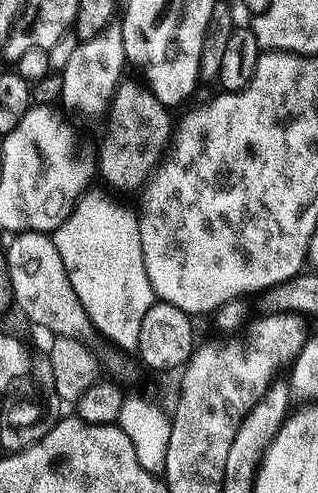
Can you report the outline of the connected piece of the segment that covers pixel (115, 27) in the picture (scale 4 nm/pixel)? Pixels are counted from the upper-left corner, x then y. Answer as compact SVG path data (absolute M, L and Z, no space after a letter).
M111 21L97 36L91 36L91 40L86 42L77 42L74 47L65 62L65 67L60 67L59 70L63 80L61 102L73 110L82 110L85 114L104 115L113 100L113 93L123 80L124 74L121 73L127 70L120 21Z

